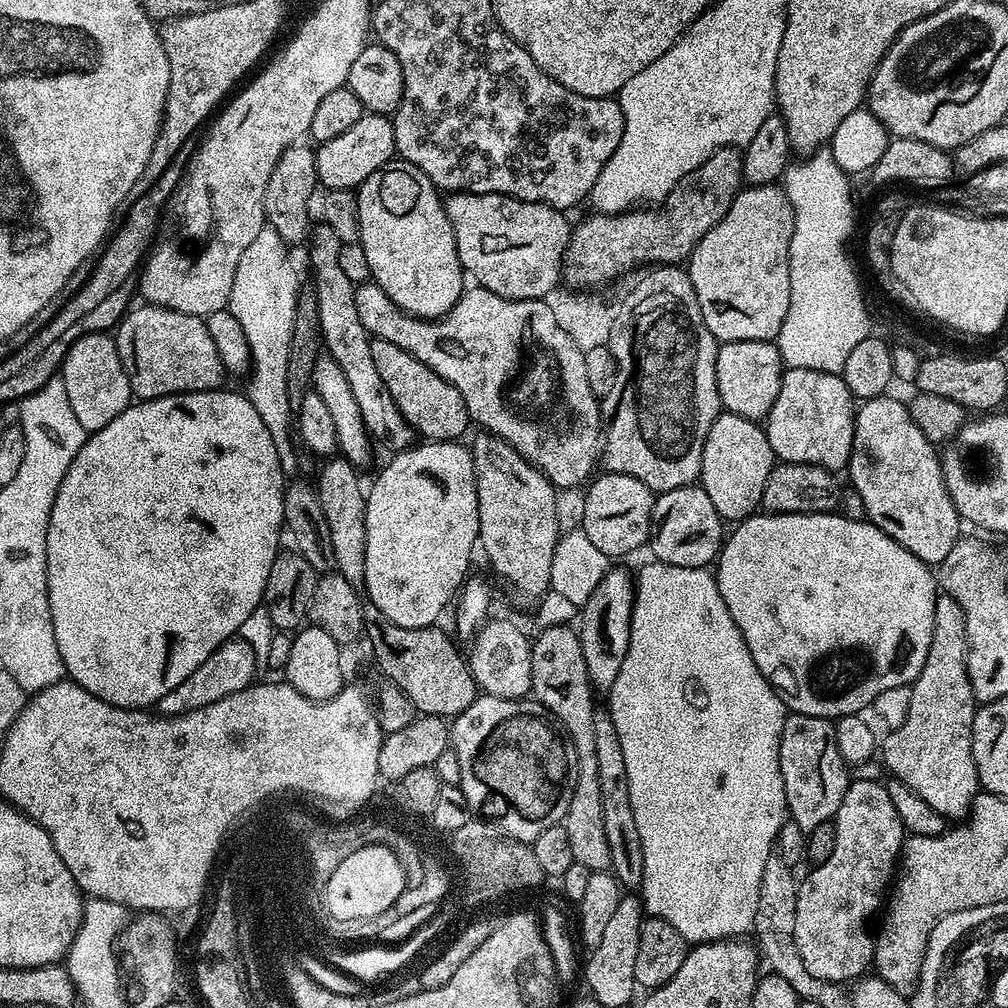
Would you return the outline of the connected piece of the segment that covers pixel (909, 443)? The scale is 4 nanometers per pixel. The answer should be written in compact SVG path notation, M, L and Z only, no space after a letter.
M885 394L882 396L875 396L872 400L865 400L856 409L856 421L854 422L854 442L852 443L852 453L848 459L848 467L846 469L846 475L849 476L851 487L862 496L862 500L865 502L865 514L867 519L876 528L881 528L884 533L890 538L894 538L894 542L898 542L906 550L910 550L910 554L914 554L920 559L923 564L929 566L939 566L942 562L942 558L946 558L946 554L950 554L950 550L954 550L957 540L961 539L962 521L959 514L956 513L956 507L954 502L950 498L950 494L946 490L946 482L944 481L944 475L940 469L940 457L938 455L937 445L931 444L926 438L926 434L922 434L922 430L914 422L909 405L904 404L900 400L895 400L892 394Z

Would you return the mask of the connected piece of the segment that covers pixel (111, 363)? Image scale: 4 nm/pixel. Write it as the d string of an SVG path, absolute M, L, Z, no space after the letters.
M108 332L86 334L70 346L61 366L58 378L66 386L66 398L70 398L70 410L74 410L78 422L82 422L85 433L91 434L110 426L122 410L133 403L130 378L122 366L122 358L116 349L116 341Z

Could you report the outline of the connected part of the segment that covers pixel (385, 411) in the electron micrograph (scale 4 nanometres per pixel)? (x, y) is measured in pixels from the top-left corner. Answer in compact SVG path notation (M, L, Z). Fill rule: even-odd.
M322 222L318 227L313 227L311 244L314 248L310 252L314 276L312 282L317 288L320 336L323 347L328 347L325 348L327 355L331 356L334 362L338 362L342 374L346 374L350 394L354 394L354 402L358 402L358 410L362 414L362 422L369 437L375 443L377 440L382 447L389 448L389 453L392 454L413 447L418 433L410 426L410 422L406 422L406 418L402 418L398 406L394 406L394 398L390 398L390 390L386 390L382 374L378 374L378 366L374 366L373 339L362 326L358 315L355 285L343 273L343 245L340 239L328 224Z

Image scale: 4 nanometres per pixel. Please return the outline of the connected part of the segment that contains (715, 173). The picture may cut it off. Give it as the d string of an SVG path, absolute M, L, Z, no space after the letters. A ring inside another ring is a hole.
M719 148L702 166L686 174L655 210L591 214L573 227L572 239L568 241L563 270L567 283L580 290L596 290L601 287L599 284L612 284L628 272L636 272L639 264L676 266L687 261L696 243L722 222L743 184L741 149Z

